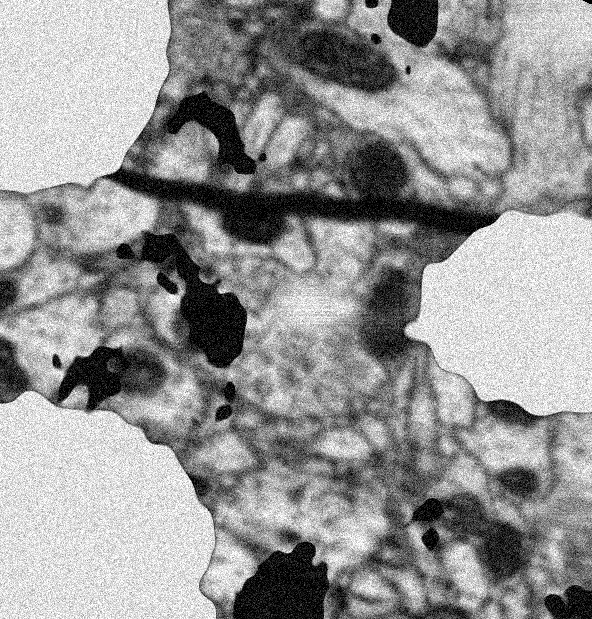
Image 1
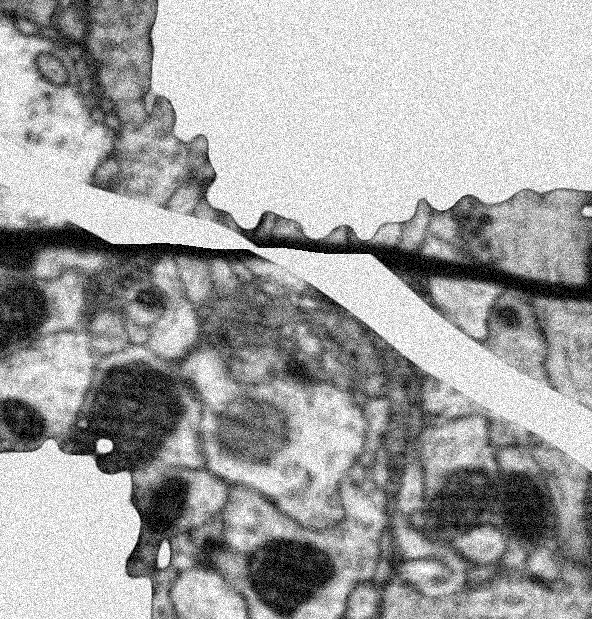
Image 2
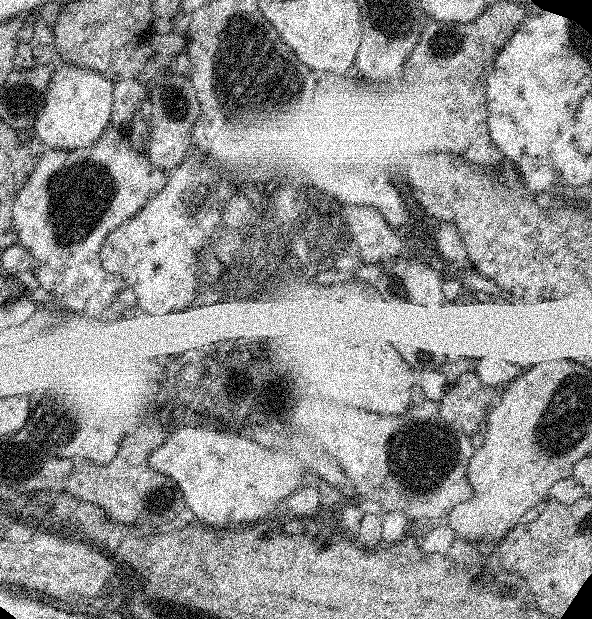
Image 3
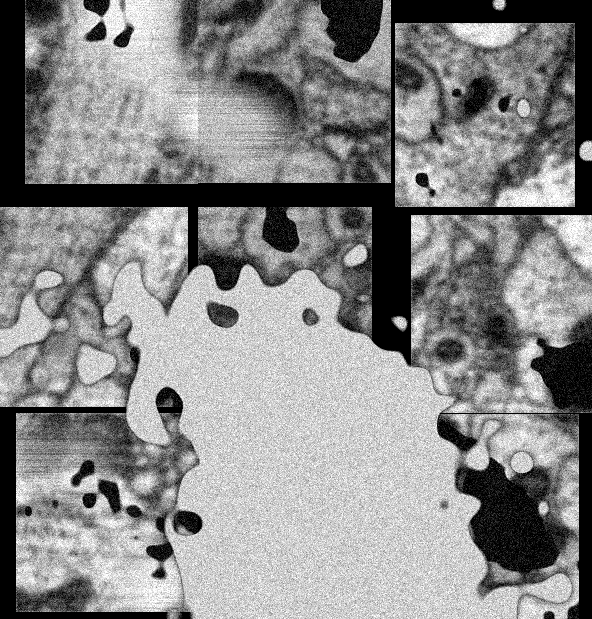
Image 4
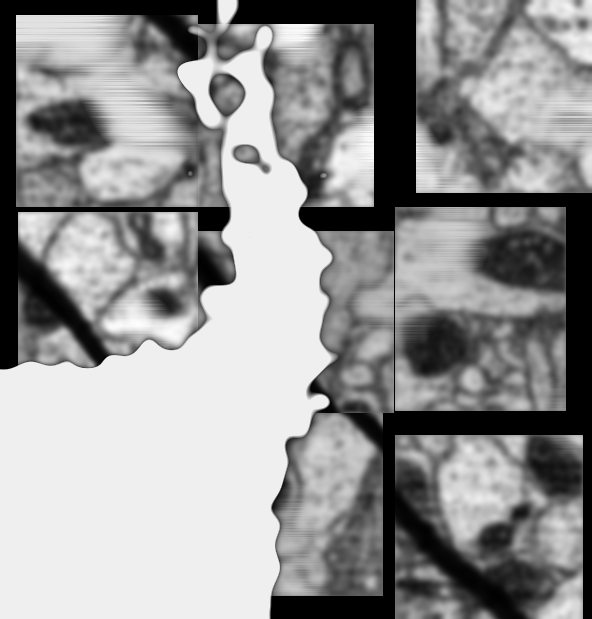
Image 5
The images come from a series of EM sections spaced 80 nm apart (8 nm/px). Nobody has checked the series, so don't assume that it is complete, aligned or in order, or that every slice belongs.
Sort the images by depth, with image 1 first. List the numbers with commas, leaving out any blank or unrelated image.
1, 5, 3, 2, 4

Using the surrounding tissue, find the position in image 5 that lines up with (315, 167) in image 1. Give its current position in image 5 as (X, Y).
(494, 360)

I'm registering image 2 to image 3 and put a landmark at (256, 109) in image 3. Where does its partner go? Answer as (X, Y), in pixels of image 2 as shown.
(154, 407)

